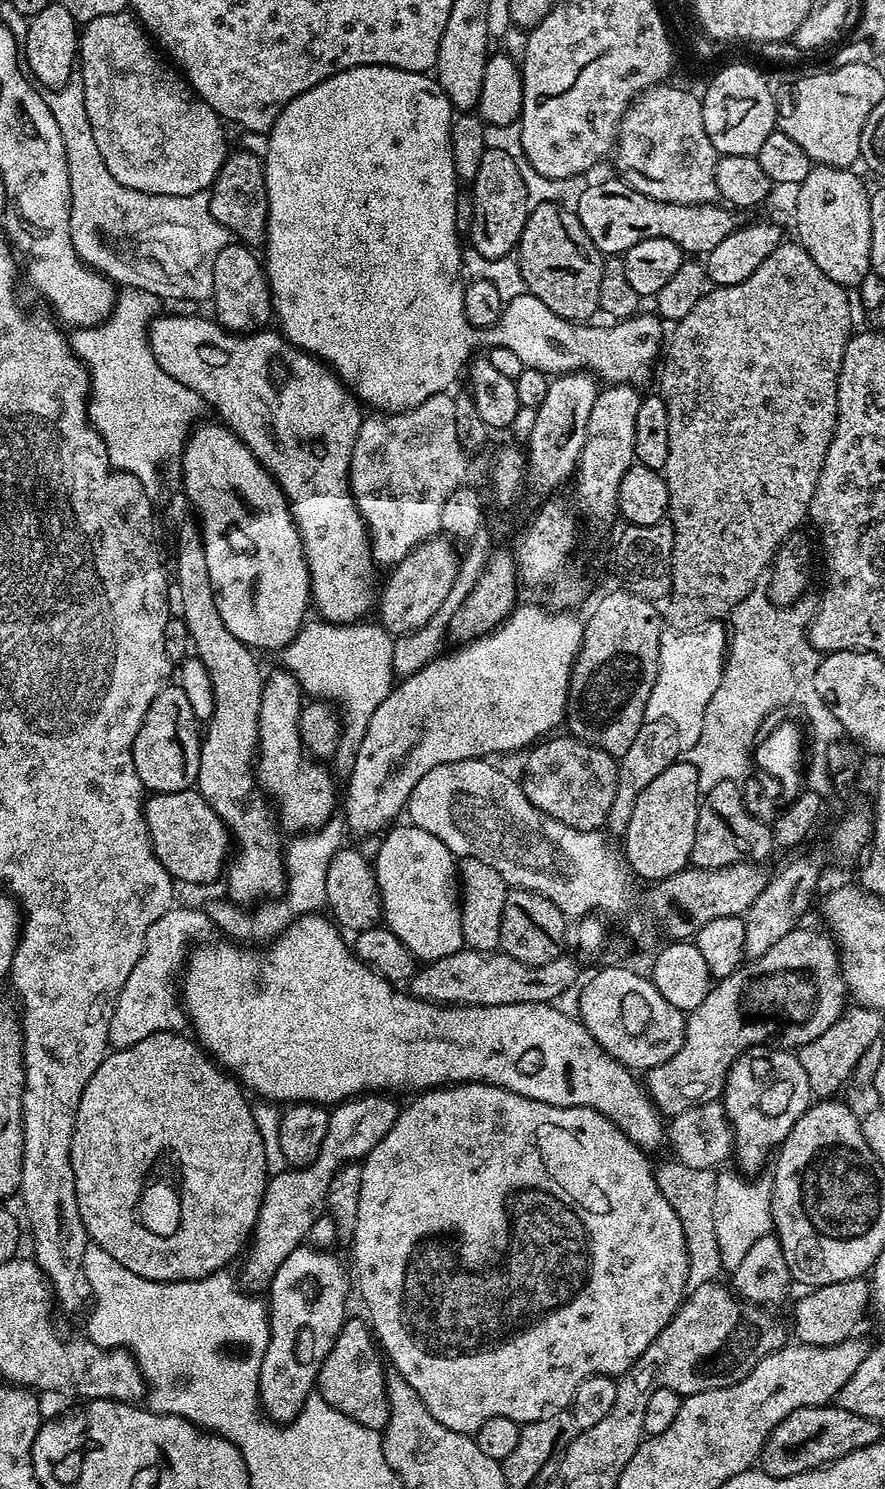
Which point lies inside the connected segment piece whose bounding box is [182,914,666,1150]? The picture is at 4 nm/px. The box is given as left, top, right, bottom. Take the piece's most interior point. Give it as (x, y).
(304, 1020)

